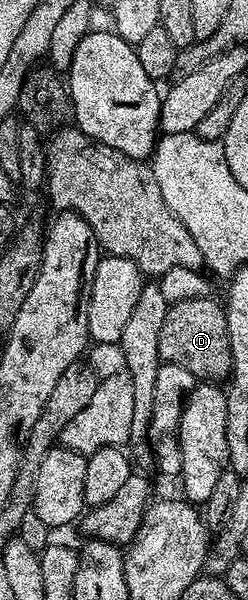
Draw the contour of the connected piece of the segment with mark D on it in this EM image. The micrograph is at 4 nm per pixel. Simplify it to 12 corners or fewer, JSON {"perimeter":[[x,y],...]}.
{"perimeter":[[172,302],[159,355],[217,383],[231,371],[225,307]]}

